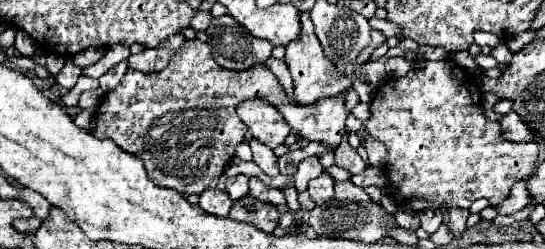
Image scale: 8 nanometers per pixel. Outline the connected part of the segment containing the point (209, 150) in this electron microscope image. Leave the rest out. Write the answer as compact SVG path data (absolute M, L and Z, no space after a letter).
M197 38L185 40L161 72L143 74L129 68L119 86L107 92L99 104L93 134L111 138L121 150L141 158L147 176L157 186L171 188L181 196L201 194L217 186L219 176L235 156L237 144L245 140L245 124L235 108L249 98L265 98L275 104L291 130L301 138L321 142L329 150L339 146L347 118L343 96L323 98L309 108L299 108L265 64L243 72L223 70L213 60L211 46Z

